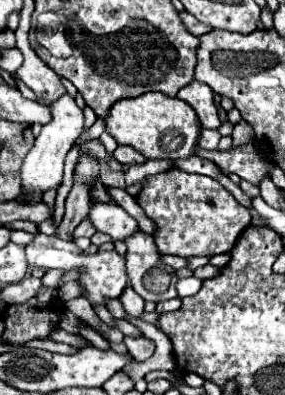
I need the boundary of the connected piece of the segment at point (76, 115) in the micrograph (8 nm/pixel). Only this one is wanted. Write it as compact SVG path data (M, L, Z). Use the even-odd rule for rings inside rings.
M69 94L59 98L59 102L53 102L49 108L51 108L53 120L43 126L41 134L37 136L33 148L29 150L29 154L25 156L25 162L21 166L21 184L23 184L23 194L19 196L21 204L27 204L27 196L43 194L47 190L57 190L61 186L65 156L67 156L69 148L73 146L73 142L83 132L83 122L85 122L83 110L75 104L75 100Z

